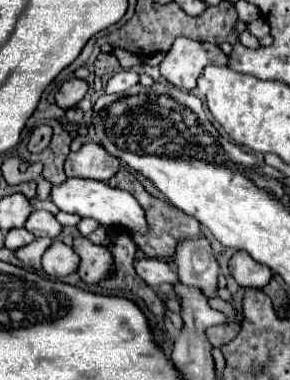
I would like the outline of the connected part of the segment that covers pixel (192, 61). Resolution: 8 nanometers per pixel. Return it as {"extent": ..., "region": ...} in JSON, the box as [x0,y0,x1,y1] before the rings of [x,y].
{"extent":[160,37,228,91],"region":[[[178,37],[160,63],[160,73],[168,83],[192,91],[206,65],[228,67],[228,55],[218,45]]]}

